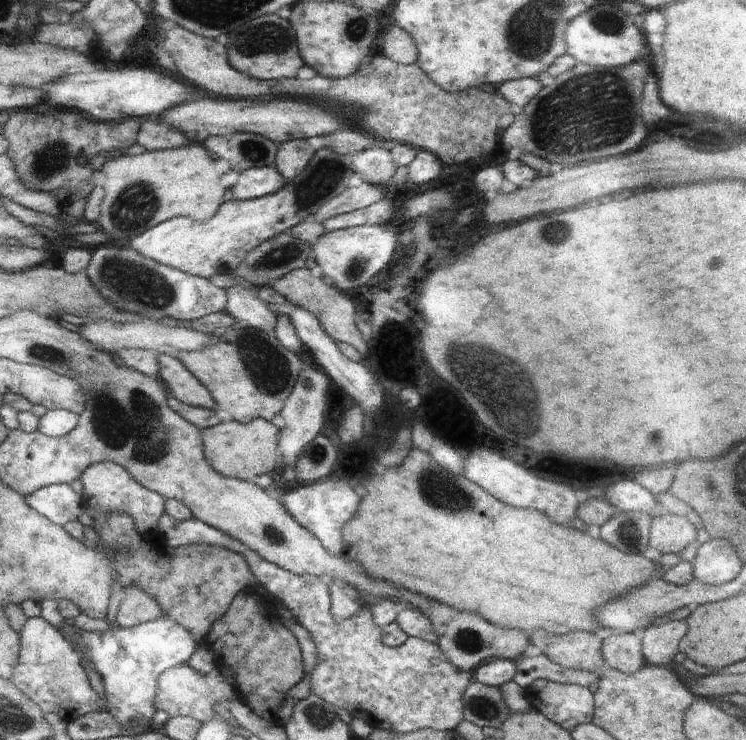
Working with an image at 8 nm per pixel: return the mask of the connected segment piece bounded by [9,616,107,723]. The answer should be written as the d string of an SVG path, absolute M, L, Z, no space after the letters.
M39 616L27 618L18 634L21 642L19 661L9 681L32 699L44 715L53 712L69 723L80 715L105 711L104 693L97 693L92 688L79 654L58 629Z

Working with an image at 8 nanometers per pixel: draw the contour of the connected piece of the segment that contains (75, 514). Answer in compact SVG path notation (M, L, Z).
M71 483L51 484L37 488L24 498L30 508L48 517L58 526L64 526L66 522L78 521L78 517L86 512L83 493L74 490Z

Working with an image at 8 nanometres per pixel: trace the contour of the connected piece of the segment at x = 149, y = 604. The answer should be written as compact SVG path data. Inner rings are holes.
M128 586L124 590L124 598L120 602L120 610L118 610L118 624L120 626L136 626L142 622L148 622L152 618L160 618L164 614L160 610L160 606L156 604L156 600L144 592L138 586Z

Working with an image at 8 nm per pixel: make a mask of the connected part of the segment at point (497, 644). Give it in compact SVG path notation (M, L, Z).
M416 594L408 600L412 602L411 608L426 612L432 619L434 630L439 636L437 645L457 667L464 668L464 670L473 672L482 663L487 663L492 659L516 660L526 648L530 650L528 638L516 630L496 628L490 622L486 622L480 616L470 614L470 612L460 612L460 616L458 616L458 610L452 610L438 602L428 602L426 598L416 596Z

